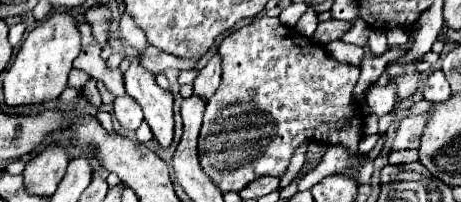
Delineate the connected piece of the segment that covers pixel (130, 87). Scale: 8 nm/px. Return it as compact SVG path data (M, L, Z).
M141 56L131 62L125 74L125 90L131 98L139 102L145 114L145 122L151 126L155 140L165 148L173 140L173 96L171 92L157 86L155 76L143 68Z

